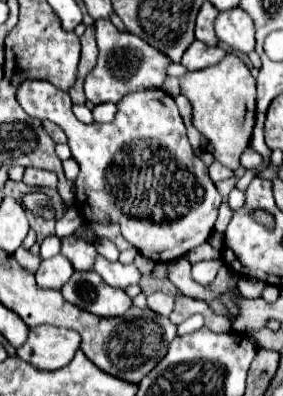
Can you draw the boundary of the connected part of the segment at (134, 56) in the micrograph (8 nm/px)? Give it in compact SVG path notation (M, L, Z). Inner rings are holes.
M96 20L94 28L100 54L96 66L88 72L84 82L86 98L92 104L118 102L128 92L162 88L162 82L166 78L166 66L170 64L170 60L164 54L158 54L158 50L146 46L146 42L142 42L138 36L130 32L118 32L110 20Z

